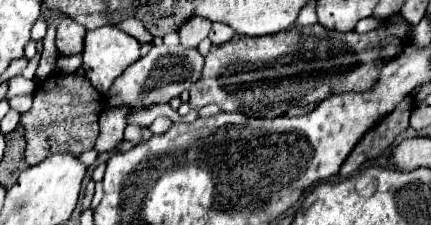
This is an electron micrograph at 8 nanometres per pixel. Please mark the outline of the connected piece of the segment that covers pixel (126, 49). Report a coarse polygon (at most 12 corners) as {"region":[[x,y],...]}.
{"region":[[115,25],[87,31],[85,77],[103,95],[135,63],[139,41]]}

